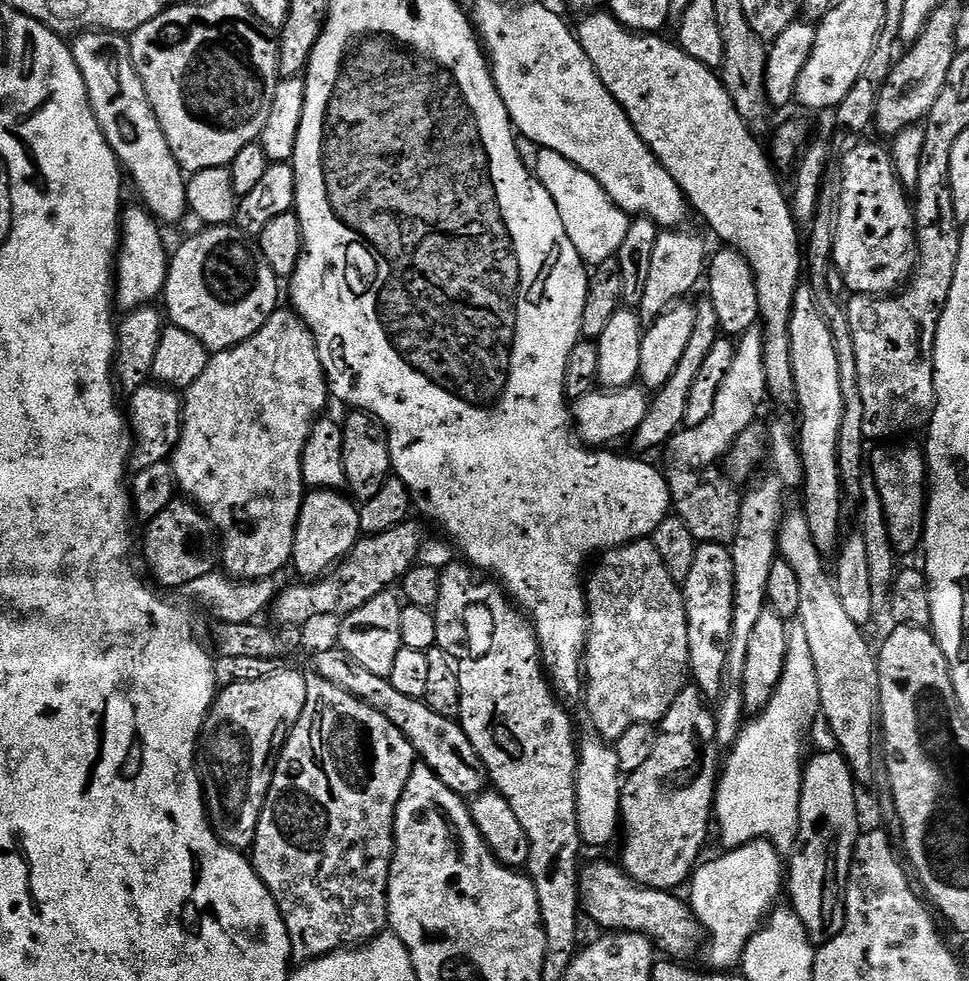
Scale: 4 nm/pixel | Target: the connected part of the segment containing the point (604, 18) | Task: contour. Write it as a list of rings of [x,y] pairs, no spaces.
[[[597,10],[585,15],[574,31],[586,58],[594,66],[602,86],[622,106],[634,130],[658,158],[658,162],[678,182],[684,191],[691,211],[708,223],[708,228],[721,240],[721,245],[739,252],[756,279],[756,307],[760,309],[759,323],[764,333],[764,365],[766,366],[767,395],[780,404],[795,405],[794,371],[791,370],[790,320],[795,292],[802,284],[802,234],[796,230],[798,221],[786,192],[776,185],[776,178],[768,166],[766,148],[752,137],[753,129],[738,114],[724,82],[713,69],[702,66],[675,43],[667,44],[660,34],[632,32],[612,17],[611,11]]]

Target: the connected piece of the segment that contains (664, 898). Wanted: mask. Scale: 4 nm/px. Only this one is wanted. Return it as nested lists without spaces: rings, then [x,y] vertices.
[[[608,860],[585,863],[580,869],[580,895],[583,911],[592,915],[594,923],[608,928],[604,930],[641,933],[655,941],[661,949],[664,947],[672,958],[692,956],[699,948],[701,951],[706,933],[691,907],[685,901],[683,904],[671,891],[637,884],[619,863],[611,864]]]

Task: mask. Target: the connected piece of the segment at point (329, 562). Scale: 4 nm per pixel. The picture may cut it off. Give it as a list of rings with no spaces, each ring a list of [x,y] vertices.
[[[312,490],[305,495],[298,514],[290,561],[291,567],[296,567],[300,575],[297,577],[323,577],[329,570],[335,569],[352,551],[356,541],[361,539],[360,509],[347,495],[340,495],[344,494],[336,490]]]

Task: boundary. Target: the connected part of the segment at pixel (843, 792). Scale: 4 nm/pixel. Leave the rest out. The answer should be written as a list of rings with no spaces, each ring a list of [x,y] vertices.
[[[838,750],[809,755],[802,768],[800,781],[800,829],[791,849],[792,864],[786,868],[786,892],[792,895],[791,911],[804,923],[808,937],[814,942],[832,940],[844,925],[844,890],[848,882],[848,872],[852,868],[852,851],[856,849],[856,839],[860,837],[860,808],[856,805],[858,785],[852,774],[848,759]]]

